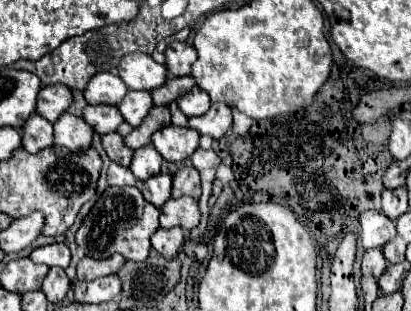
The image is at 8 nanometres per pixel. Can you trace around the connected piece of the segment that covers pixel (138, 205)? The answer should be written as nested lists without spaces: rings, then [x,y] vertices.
[[[108,187],[96,201],[88,217],[82,221],[76,243],[92,259],[108,259],[114,253],[124,255],[132,261],[144,261],[152,249],[150,237],[160,229],[160,209],[148,203],[136,187]]]

